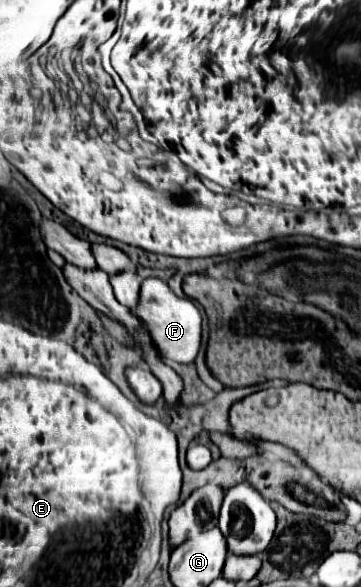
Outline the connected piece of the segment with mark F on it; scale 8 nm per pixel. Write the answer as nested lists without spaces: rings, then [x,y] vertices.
[[[145,278],[141,284],[139,306],[131,312],[141,320],[145,320],[145,326],[153,338],[153,344],[161,350],[163,358],[169,358],[181,364],[195,362],[201,348],[203,316],[191,298],[177,296],[161,278]]]

